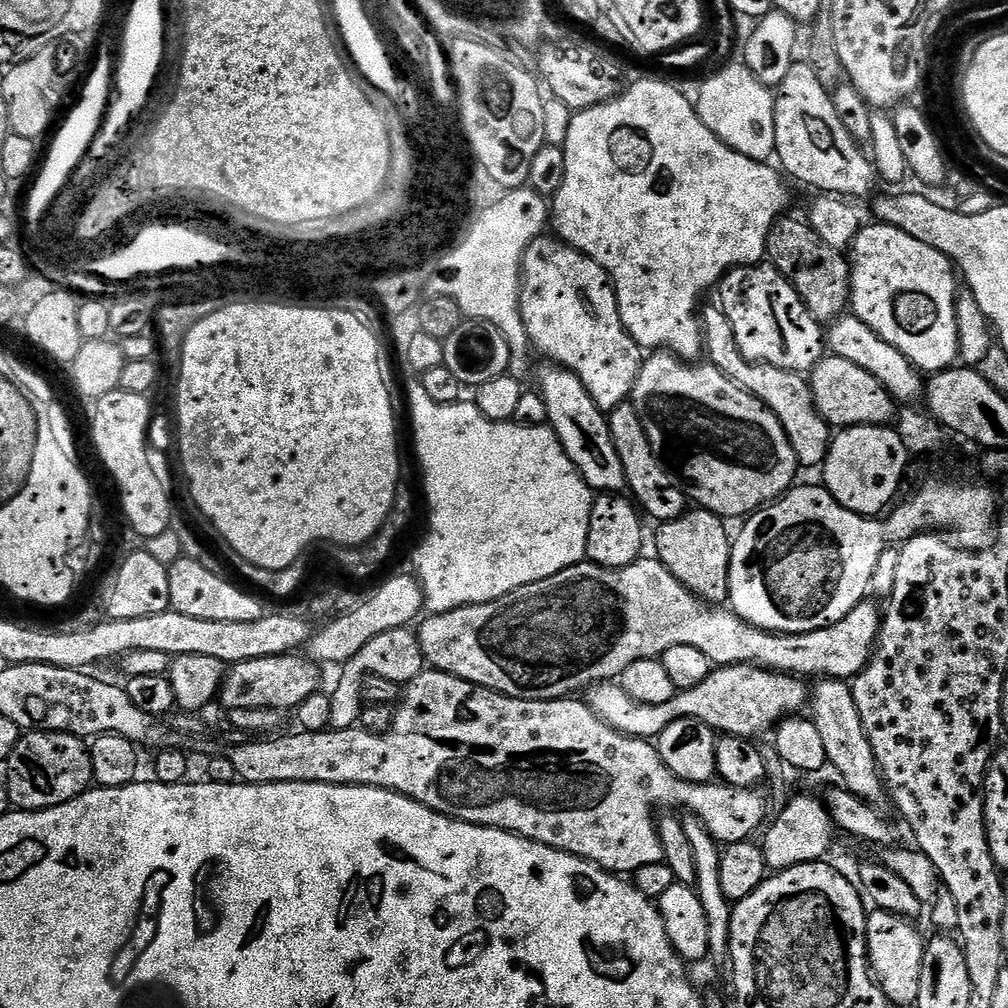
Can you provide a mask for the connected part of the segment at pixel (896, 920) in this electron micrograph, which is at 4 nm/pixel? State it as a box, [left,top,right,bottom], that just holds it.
[866,908,925,1005]

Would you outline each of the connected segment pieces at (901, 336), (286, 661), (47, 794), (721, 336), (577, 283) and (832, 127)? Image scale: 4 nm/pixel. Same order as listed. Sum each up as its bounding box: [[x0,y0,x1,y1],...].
[[850,222,958,374],[218,654,321,710],[8,732,93,812],[702,306,830,469],[520,234,645,414],[774,62,878,198]]

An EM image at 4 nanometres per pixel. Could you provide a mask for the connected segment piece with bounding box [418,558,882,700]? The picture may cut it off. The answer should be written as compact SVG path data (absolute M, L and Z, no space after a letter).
M641 558L634 561L633 564L627 564L621 568L603 568L601 564L591 562L581 562L572 564L566 570L554 574L550 578L542 578L542 582L530 582L530 586L518 586L510 594L498 598L494 602L485 604L471 604L465 608L455 608L449 612L429 615L429 620L421 619L419 621L418 635L420 638L420 649L424 655L425 661L435 671L445 672L451 676L462 678L471 684L477 684L479 688L488 688L491 692L500 692L504 696L513 696L519 700L559 700L561 698L571 697L581 688L587 689L597 682L612 682L620 677L622 670L630 666L630 662L639 660L650 660L663 657L664 651L670 646L694 646L706 654L706 658L712 661L716 666L727 666L730 664L751 664L757 668L766 668L770 672L783 672L785 674L795 674L800 678L820 678L828 677L834 680L851 681L852 677L857 676L859 672L868 664L868 658L872 654L876 643L876 635L880 632L880 621L882 619L881 609L875 608L869 602L861 602L846 618L842 618L837 624L829 624L827 628L819 628L813 632L793 632L785 634L783 632L767 632L761 628L755 628L753 624L747 624L742 617L737 616L735 612L724 606L713 606L699 600L694 593L686 590L670 570L658 558Z

